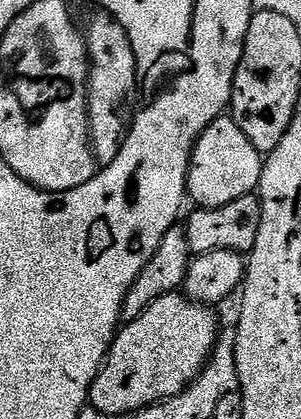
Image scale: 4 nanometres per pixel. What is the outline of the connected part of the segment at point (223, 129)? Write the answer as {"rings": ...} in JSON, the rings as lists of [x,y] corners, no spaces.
{"rings":[[[224,114],[214,120],[199,136],[195,149],[191,152],[191,168],[187,172],[187,196],[192,205],[201,208],[229,206],[237,198],[250,196],[259,187],[263,173],[264,157],[245,138],[241,126]]]}

